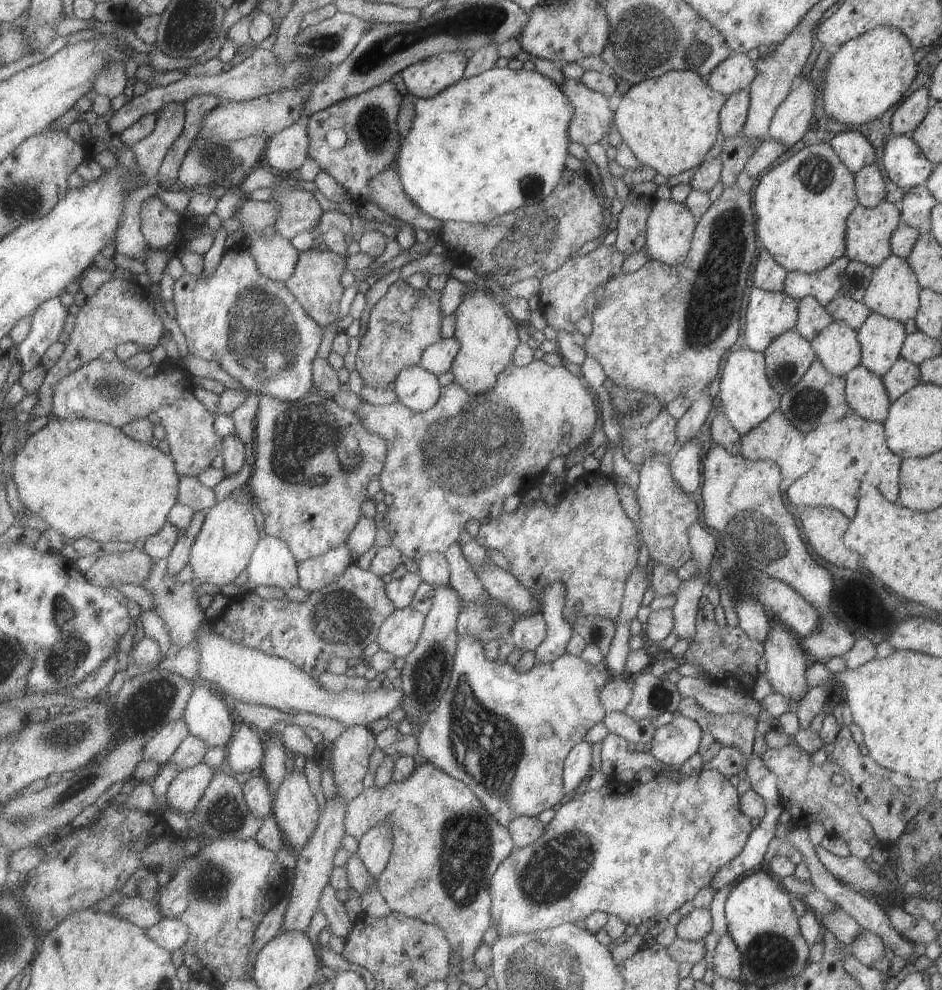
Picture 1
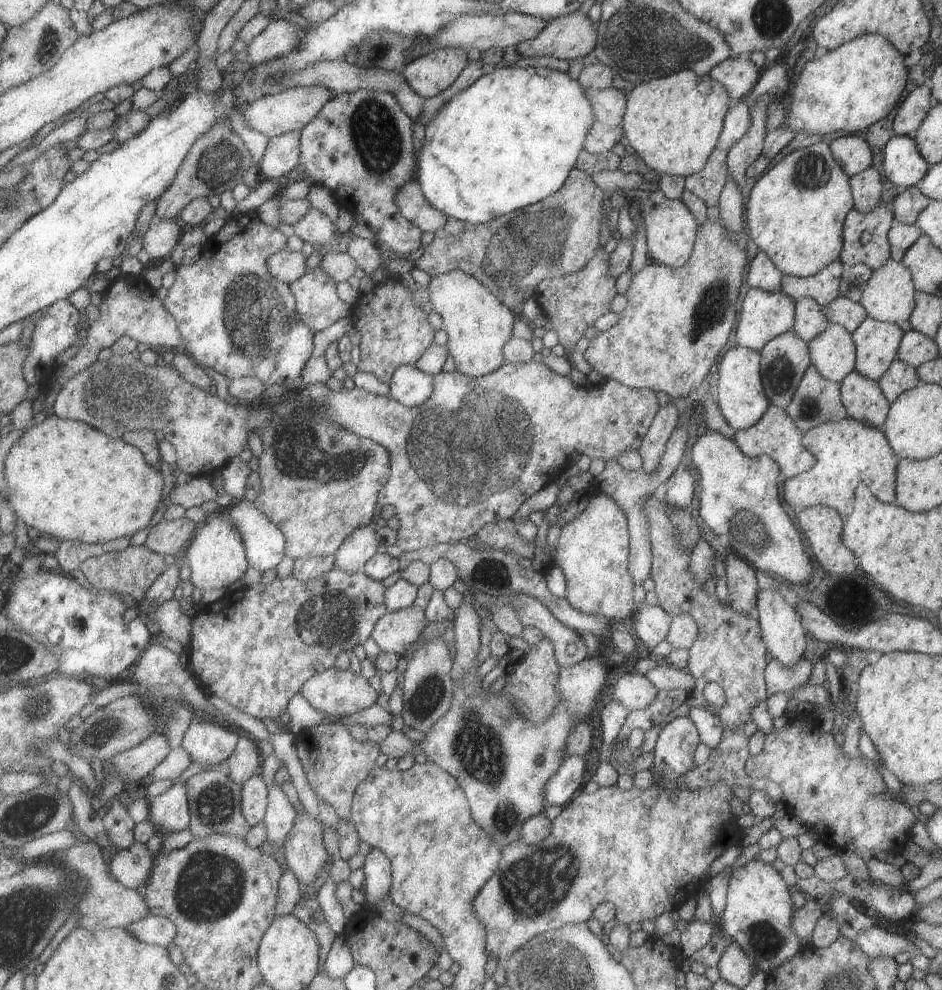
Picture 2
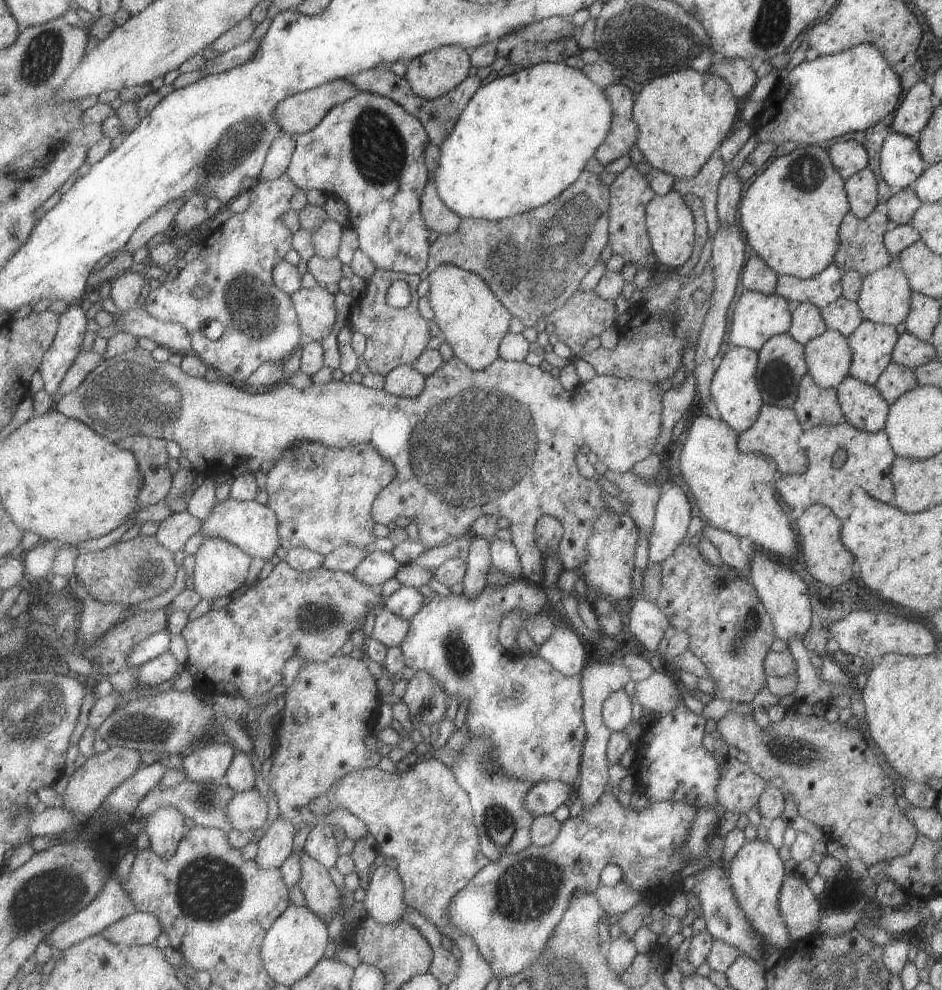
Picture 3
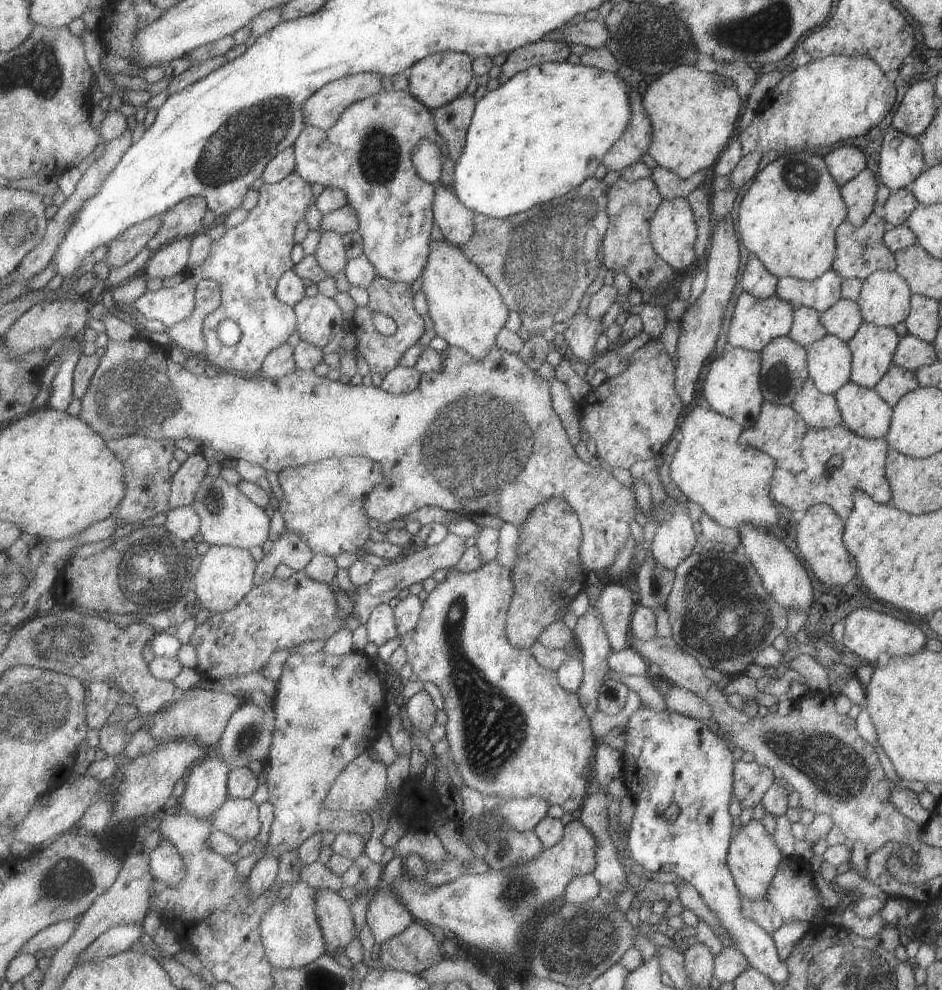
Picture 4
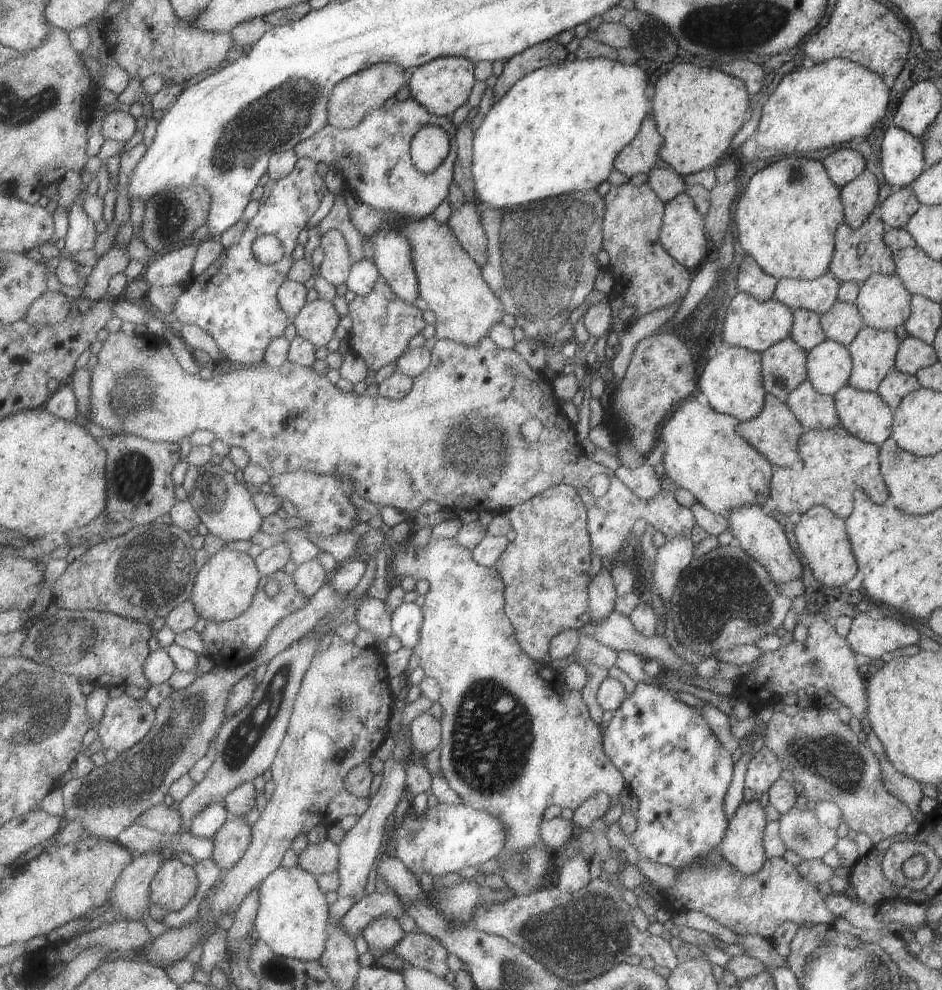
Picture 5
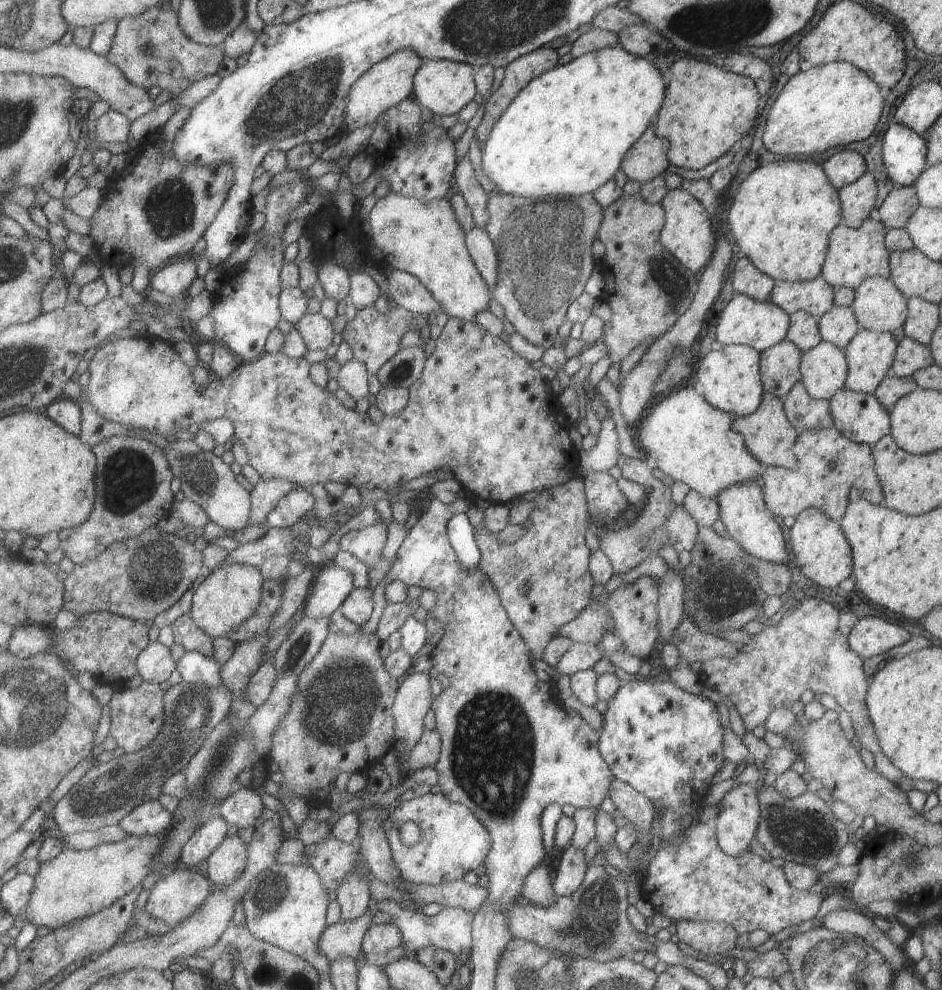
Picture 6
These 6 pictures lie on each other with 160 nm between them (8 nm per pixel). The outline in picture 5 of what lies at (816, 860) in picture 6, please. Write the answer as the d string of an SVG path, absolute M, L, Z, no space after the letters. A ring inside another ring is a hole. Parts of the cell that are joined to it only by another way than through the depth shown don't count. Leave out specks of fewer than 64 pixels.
M812 806L791 807L778 822L778 836L787 850L803 861L821 859L837 842L835 829L820 825Z

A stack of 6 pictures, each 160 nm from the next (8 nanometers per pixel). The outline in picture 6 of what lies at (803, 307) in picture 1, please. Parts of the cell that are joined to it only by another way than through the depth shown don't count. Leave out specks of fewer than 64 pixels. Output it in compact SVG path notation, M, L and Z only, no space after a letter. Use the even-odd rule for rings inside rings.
M797 311L789 315L789 328L785 340L792 342L801 351L809 350L819 344L819 336L816 316L811 316L805 311Z

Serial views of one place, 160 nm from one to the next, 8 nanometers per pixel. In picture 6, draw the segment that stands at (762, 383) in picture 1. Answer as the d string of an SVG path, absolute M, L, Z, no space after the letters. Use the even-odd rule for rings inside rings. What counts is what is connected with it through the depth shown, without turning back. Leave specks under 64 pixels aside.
M722 345L718 350L709 351L701 360L697 362L699 366L697 369L697 388L702 397L713 407L722 410L723 412L730 412L734 416L747 416L753 412L761 402L762 394L764 393L764 386L760 381L759 374L759 359L760 352L749 348L745 345Z

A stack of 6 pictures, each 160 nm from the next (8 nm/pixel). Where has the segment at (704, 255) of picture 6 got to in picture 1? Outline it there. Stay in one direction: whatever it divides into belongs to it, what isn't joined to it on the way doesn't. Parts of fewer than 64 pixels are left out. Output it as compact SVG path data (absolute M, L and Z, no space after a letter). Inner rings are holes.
M671 199L655 200L646 218L646 241L643 250L647 258L658 260L669 266L681 264L687 256L695 225L695 217L684 203Z

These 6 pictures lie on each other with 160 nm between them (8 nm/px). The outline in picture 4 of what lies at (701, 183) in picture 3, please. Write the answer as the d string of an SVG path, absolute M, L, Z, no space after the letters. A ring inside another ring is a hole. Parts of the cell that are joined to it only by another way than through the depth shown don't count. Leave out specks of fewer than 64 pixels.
M657 165L651 173L650 179L655 183L661 198L669 200L675 197L685 197L694 188L701 186L701 182L710 176L706 169L698 170L686 179L680 179L674 172Z

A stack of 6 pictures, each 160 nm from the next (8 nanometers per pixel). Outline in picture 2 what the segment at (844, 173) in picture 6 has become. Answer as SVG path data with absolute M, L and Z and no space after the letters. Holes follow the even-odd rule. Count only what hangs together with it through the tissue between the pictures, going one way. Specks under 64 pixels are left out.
M881 35L855 37L840 47L827 51L820 58L815 57L804 64L792 88L787 91L789 106L782 126L789 129L794 136L797 133L822 135L827 132L842 131L843 136L833 139L829 143L829 148L839 168L842 168L848 177L852 177L872 163L870 146L855 133L867 128L876 120L885 118L895 108L905 82L907 82L907 68L903 65L903 56L886 38Z

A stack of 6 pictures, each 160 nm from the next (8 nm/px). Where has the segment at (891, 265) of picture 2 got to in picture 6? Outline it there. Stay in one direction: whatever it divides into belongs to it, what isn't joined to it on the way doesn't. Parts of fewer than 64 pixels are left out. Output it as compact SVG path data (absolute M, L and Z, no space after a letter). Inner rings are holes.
M864 278L854 291L850 307L860 328L891 333L907 318L907 298L895 288L890 278Z

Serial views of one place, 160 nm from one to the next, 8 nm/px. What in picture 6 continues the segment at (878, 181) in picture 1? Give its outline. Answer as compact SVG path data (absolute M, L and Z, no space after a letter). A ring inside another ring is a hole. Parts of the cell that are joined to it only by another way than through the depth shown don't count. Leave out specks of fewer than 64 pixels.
M865 171L857 180L838 189L842 210L841 224L856 229L875 206L875 179Z

